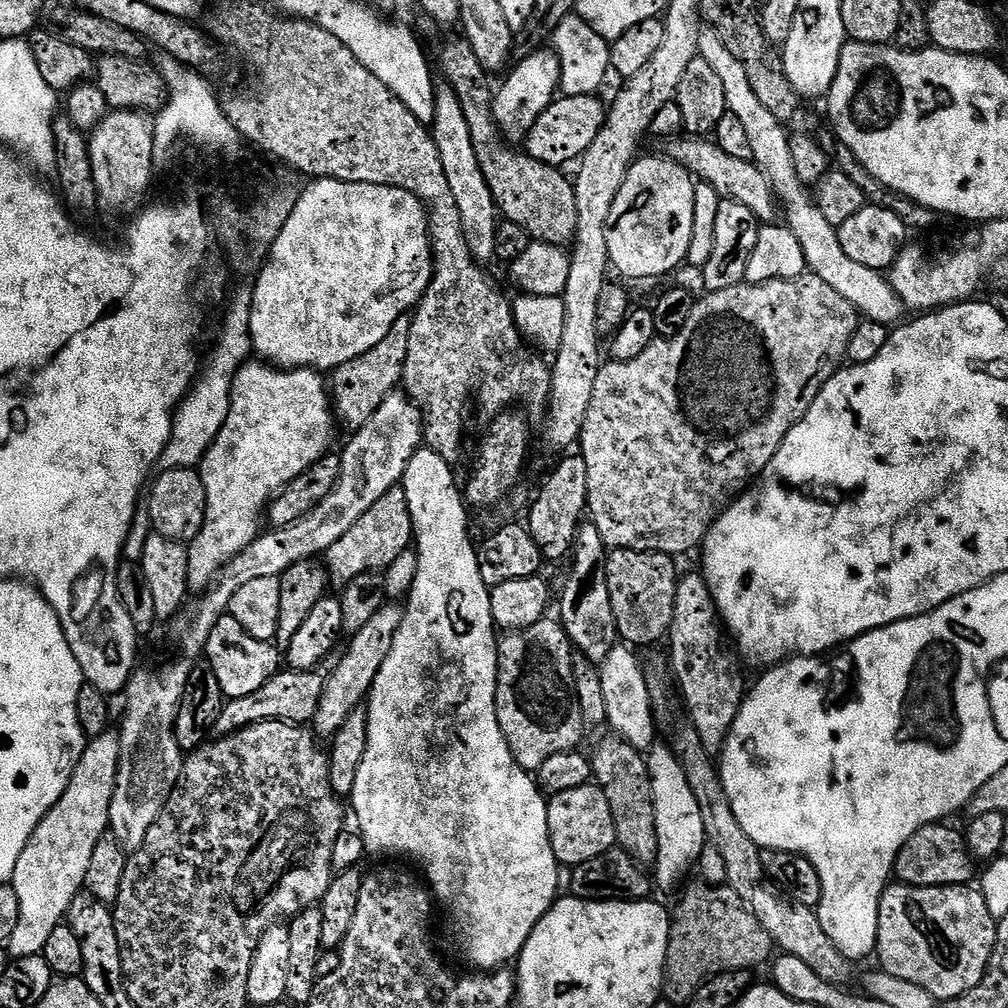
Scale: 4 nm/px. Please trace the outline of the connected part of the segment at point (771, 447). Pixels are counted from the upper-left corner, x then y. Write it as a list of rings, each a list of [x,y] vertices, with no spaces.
[[[805,274],[794,278],[793,280],[771,280],[770,282],[762,282],[761,284],[743,283],[738,286],[730,286],[730,290],[718,290],[717,292],[707,291],[704,297],[700,296],[695,301],[693,310],[686,320],[686,324],[682,326],[675,336],[671,338],[657,338],[650,342],[650,346],[646,346],[646,350],[642,350],[642,354],[638,354],[638,358],[630,358],[629,360],[609,359],[607,362],[601,363],[598,370],[598,378],[594,378],[594,394],[590,394],[590,410],[586,410],[586,422],[582,422],[582,430],[578,441],[579,455],[583,456],[586,462],[586,486],[588,487],[588,507],[587,515],[590,522],[594,526],[598,526],[598,534],[602,534],[602,542],[605,548],[615,550],[625,548],[626,550],[638,550],[639,552],[666,552],[669,554],[677,554],[676,552],[688,552],[692,547],[703,545],[704,536],[711,530],[712,523],[724,513],[724,509],[745,491],[757,478],[764,475],[766,466],[770,466],[770,462],[774,458],[774,454],[778,454],[778,450],[782,446],[782,442],[786,438],[786,434],[790,434],[790,430],[799,422],[806,414],[806,410],[810,410],[810,406],[814,406],[814,398],[818,398],[818,394],[822,390],[822,386],[826,386],[826,382],[830,382],[832,375],[840,371],[845,363],[848,355],[848,347],[850,346],[850,338],[854,338],[854,330],[858,323],[858,313],[856,307],[850,302],[846,302],[846,298],[842,298],[842,294],[838,294],[838,290],[826,286],[826,282],[822,282],[822,278],[811,274]]]

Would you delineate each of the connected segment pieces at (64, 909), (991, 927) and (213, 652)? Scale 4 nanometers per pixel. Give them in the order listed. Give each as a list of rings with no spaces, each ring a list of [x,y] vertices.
[[[115,731],[91,737],[84,745],[84,753],[74,766],[74,774],[58,802],[38,822],[38,830],[30,834],[26,850],[18,857],[11,878],[14,894],[18,894],[18,926],[10,934],[6,945],[9,957],[41,955],[54,930],[65,923],[76,896],[85,891],[86,874],[94,846],[110,832],[110,802],[114,796],[120,738]]]
[[[889,883],[884,889],[878,910],[878,938],[876,939],[875,955],[880,956],[879,967],[885,972],[894,974],[894,978],[906,978],[906,982],[914,982],[914,986],[922,986],[922,990],[930,990],[937,1002],[956,1000],[974,990],[982,982],[988,972],[988,963],[992,960],[992,951],[996,948],[996,929],[998,922],[990,914],[990,906],[986,906],[986,898],[980,893],[979,887],[955,884],[952,888],[911,888],[908,884]]]
[[[227,614],[220,616],[214,630],[210,630],[202,652],[228,700],[246,698],[246,694],[262,690],[262,686],[266,686],[266,682],[270,682],[270,678],[282,668],[282,652],[275,643],[250,638],[250,634],[246,634],[246,630],[242,630],[242,626]]]

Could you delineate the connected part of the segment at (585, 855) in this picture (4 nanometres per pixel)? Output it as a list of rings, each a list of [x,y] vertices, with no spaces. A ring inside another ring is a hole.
[[[592,782],[574,790],[562,790],[548,800],[548,833],[556,863],[561,866],[590,862],[590,858],[598,858],[611,848],[617,847],[614,814],[610,814],[610,802],[606,802],[606,794]]]

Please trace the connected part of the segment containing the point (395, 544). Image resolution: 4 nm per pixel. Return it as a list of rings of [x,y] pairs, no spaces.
[[[397,486],[386,490],[350,530],[326,553],[326,568],[333,577],[351,578],[363,576],[365,572],[379,573],[386,570],[398,558],[398,554],[409,551],[413,543],[412,519],[410,518],[410,502],[406,502],[406,490]]]

